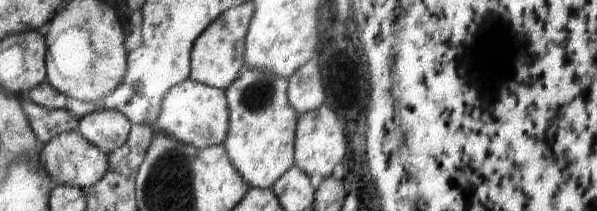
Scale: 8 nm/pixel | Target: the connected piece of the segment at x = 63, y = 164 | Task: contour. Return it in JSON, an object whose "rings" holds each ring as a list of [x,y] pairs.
{"rings":[[[77,131],[61,133],[48,143],[40,145],[40,163],[45,171],[51,177],[50,185],[67,185],[67,187],[77,187],[81,190],[95,185],[109,169],[107,163],[107,154],[101,149],[97,149],[93,143],[89,143],[85,137],[82,137]]]}

